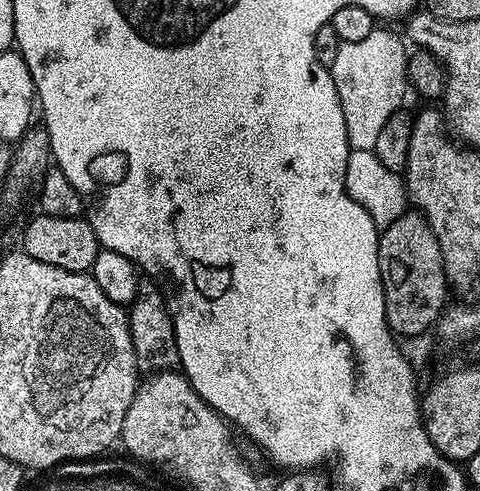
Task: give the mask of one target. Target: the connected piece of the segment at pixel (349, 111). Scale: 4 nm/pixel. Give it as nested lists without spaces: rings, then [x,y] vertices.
[[[384,26],[375,27],[363,41],[342,42],[331,68],[337,94],[340,95],[341,109],[344,111],[345,126],[352,150],[373,151],[381,127],[391,114],[403,107],[402,102],[406,92],[408,93],[407,45],[400,34],[399,37],[382,27]]]

